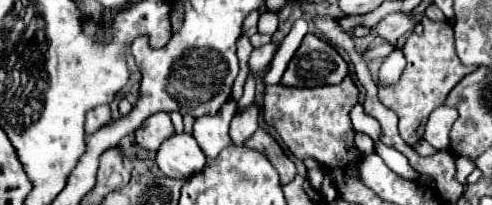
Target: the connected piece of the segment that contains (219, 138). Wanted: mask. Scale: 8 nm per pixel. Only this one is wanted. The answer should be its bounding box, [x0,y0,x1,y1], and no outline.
[193,98,237,158]

